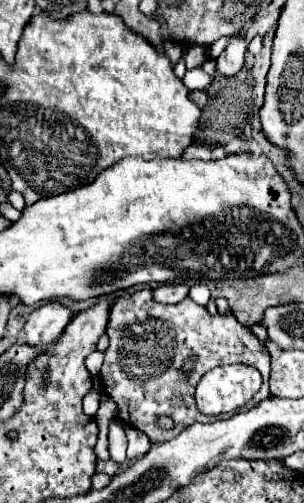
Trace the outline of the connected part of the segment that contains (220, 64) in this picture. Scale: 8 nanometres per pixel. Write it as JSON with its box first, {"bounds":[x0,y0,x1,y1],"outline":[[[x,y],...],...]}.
{"bounds":[217,37,247,77],"outline":[[[233,37],[231,43],[225,47],[225,51],[217,57],[217,71],[225,77],[237,75],[243,67],[245,51],[247,51],[245,41],[241,37]]]}

